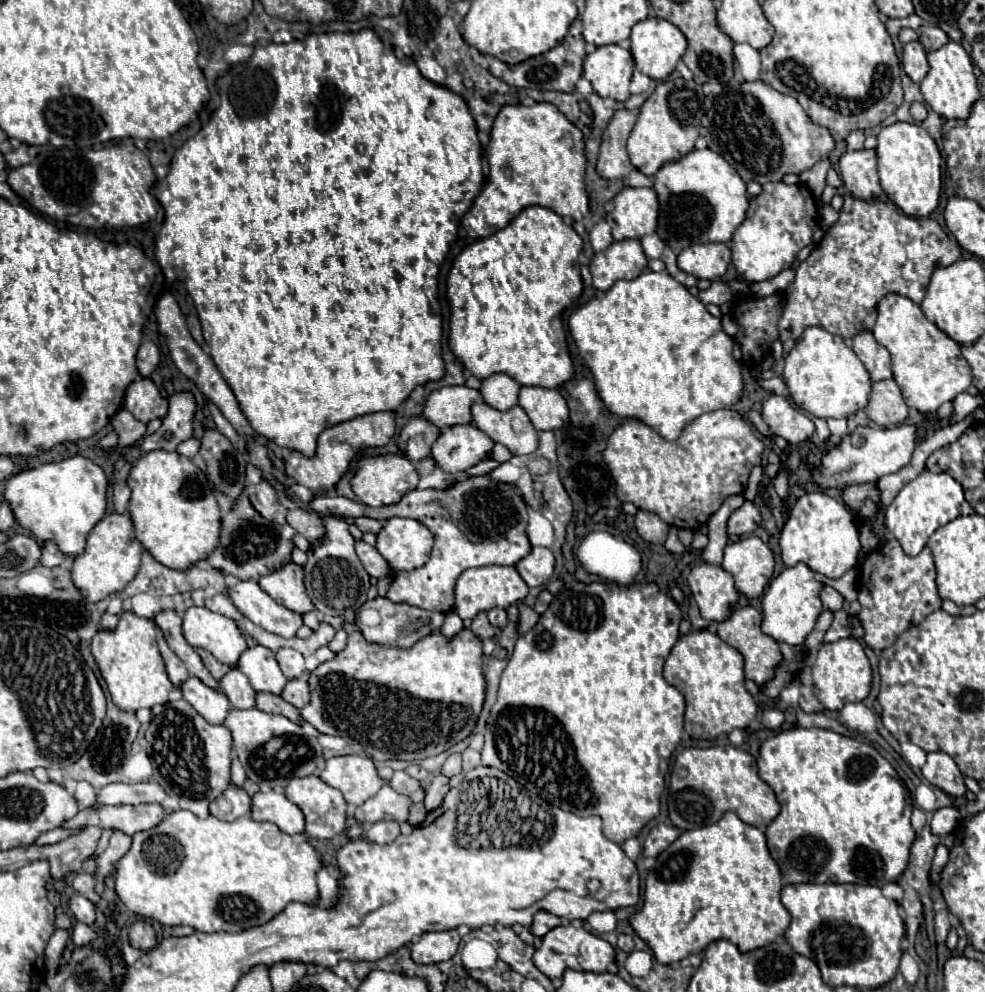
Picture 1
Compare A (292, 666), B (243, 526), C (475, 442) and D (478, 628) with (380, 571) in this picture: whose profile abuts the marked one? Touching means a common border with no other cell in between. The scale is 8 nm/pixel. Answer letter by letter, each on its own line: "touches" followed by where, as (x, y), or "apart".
A: apart
B: apart
C: apart
D: apart

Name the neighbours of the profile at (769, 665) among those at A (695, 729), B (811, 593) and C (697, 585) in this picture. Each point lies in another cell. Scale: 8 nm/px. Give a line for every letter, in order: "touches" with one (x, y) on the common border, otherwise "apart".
A: touches (735, 649)
B: touches (766, 633)
C: touches (727, 618)

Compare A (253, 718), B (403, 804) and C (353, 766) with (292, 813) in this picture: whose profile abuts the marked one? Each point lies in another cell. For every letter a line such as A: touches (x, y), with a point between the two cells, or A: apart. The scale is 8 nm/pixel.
A: touches (269, 790)
B: apart
C: apart

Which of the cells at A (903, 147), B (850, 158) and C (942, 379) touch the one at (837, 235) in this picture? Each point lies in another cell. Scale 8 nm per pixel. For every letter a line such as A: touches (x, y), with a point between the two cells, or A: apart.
A: touches (903, 211)
B: touches (863, 199)
C: touches (886, 295)

